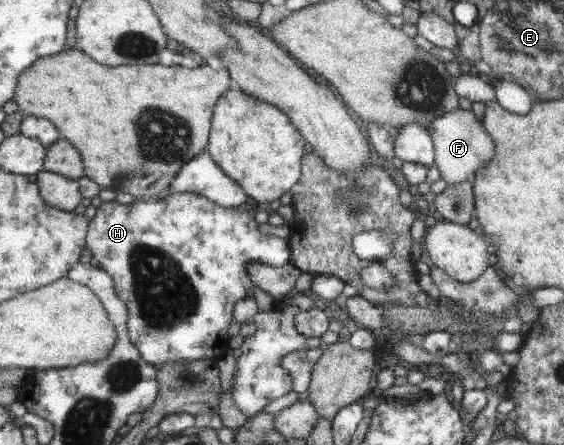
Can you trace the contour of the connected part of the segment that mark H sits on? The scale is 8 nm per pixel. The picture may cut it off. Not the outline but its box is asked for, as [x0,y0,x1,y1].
[87,192,291,368]

